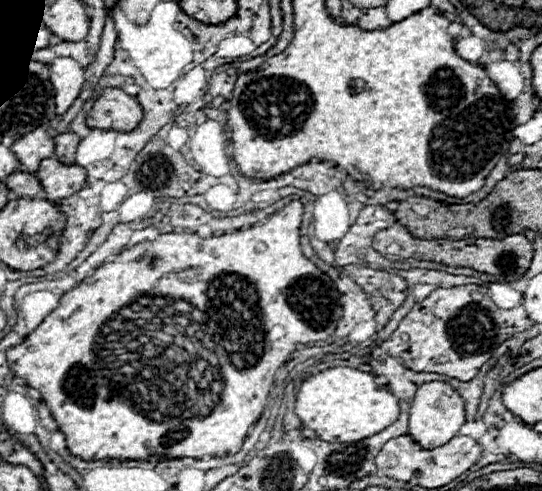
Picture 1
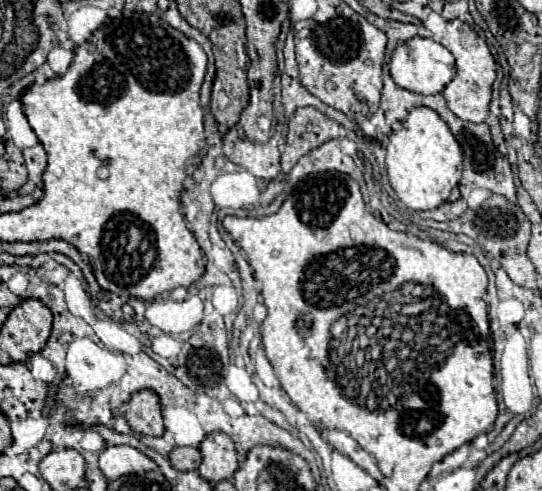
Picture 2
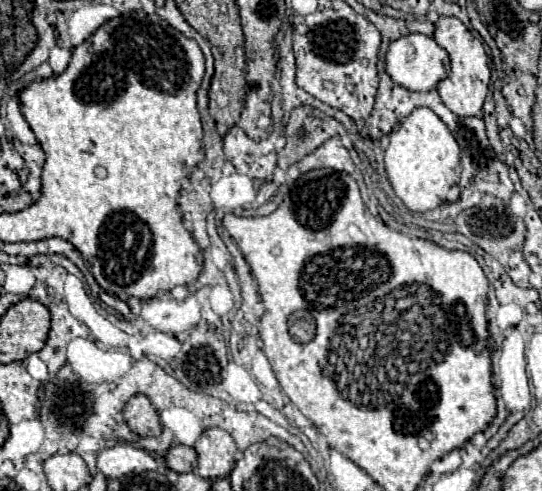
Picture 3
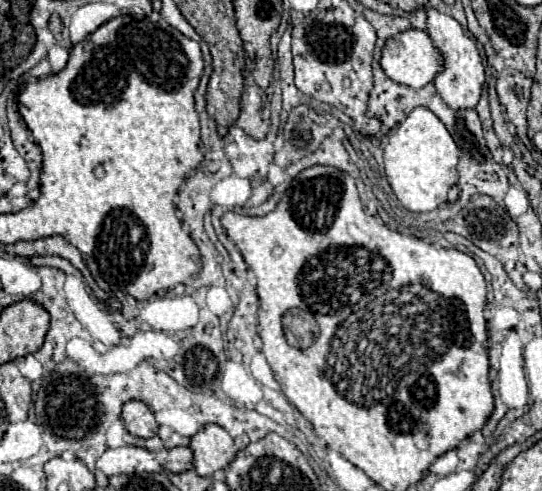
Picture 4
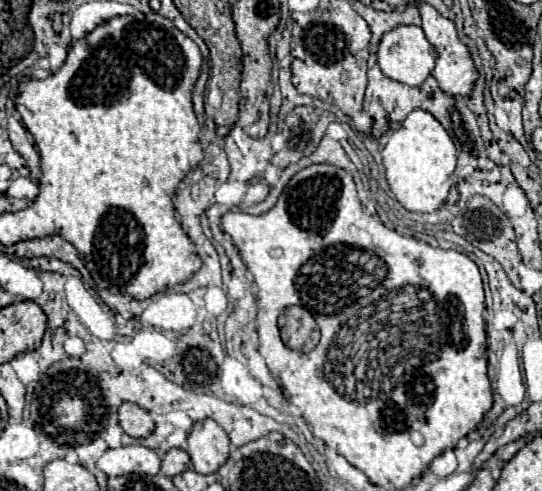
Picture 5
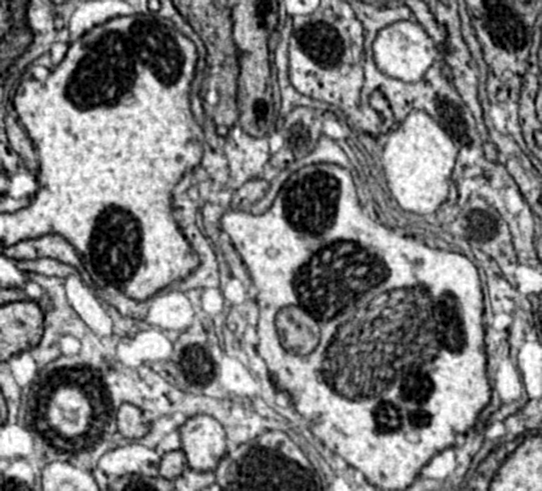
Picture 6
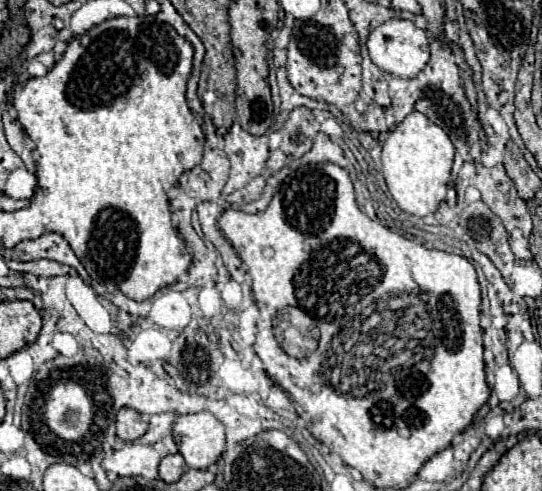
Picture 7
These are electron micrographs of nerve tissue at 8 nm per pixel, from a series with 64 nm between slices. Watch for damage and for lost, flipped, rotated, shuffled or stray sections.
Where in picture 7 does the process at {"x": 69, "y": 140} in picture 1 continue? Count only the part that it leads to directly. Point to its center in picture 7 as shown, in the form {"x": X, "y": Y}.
{"x": 170, "y": 470}

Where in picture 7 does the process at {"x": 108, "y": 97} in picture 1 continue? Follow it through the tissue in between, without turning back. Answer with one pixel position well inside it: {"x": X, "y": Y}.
{"x": 131, "y": 425}

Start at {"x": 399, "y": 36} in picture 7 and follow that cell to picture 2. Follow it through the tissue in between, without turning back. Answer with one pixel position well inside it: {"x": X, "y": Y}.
{"x": 423, "y": 65}

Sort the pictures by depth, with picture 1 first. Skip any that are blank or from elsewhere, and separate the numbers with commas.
1, 2, 3, 4, 5, 6, 7

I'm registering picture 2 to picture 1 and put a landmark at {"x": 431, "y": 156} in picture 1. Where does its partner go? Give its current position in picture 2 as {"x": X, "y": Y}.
{"x": 170, "y": 93}

